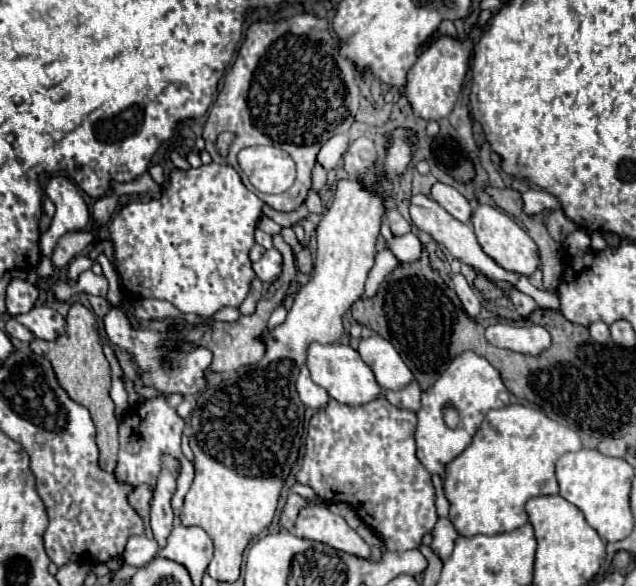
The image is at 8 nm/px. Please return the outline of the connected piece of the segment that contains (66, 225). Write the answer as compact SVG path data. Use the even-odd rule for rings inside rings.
M54 176L46 186L46 194L56 204L56 214L48 232L40 238L40 248L44 256L50 256L60 236L66 232L84 230L88 226L90 212L76 184L64 176Z

